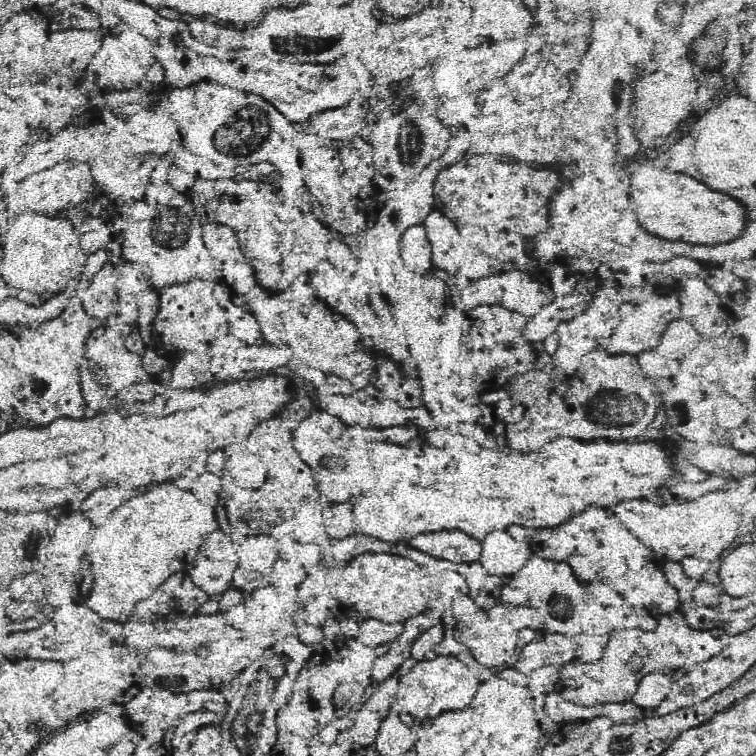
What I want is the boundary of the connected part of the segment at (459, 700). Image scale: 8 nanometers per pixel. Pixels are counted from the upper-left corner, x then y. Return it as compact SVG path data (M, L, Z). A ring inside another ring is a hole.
M438 655L434 659L418 661L408 673L400 677L400 693L398 693L398 707L416 717L438 717L450 709L466 709L480 687L474 673L456 657Z

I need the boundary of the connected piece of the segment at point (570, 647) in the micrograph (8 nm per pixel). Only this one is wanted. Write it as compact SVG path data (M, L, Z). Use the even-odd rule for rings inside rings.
M544 633L526 645L516 669L530 675L534 669L544 665L566 665L576 657L576 645L564 635Z

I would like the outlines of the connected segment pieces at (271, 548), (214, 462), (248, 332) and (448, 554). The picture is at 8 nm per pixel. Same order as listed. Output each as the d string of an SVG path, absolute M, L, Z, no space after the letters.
M266 535L248 537L248 541L238 547L238 555L240 565L234 571L234 587L248 593L256 587L268 585L272 565L278 559L278 543Z
M212 451L210 457L208 457L208 467L206 467L206 473L214 475L214 477L222 477L222 471L224 471L224 455L220 451Z
M230 307L226 311L226 325L228 325L228 331L234 337L234 341L244 343L244 345L258 343L260 329L258 329L256 321L248 313L244 313L244 311L236 309L236 307Z
M462 531L422 533L418 537L412 537L410 545L432 557L446 559L452 563L480 561L480 553L482 553L480 543Z

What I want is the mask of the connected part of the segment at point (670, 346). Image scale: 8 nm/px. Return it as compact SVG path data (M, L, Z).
M682 317L676 321L670 321L660 337L660 343L656 347L656 353L660 353L660 357L668 357L668 359L684 359L692 347L702 339L702 335L698 333L698 329L690 323L684 321Z

